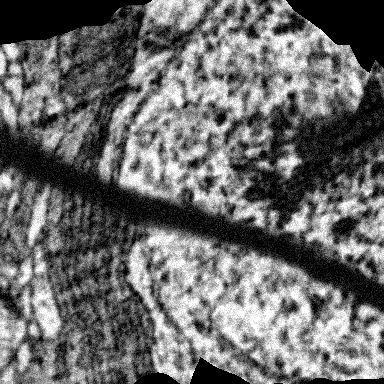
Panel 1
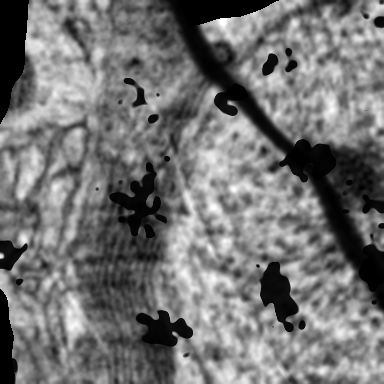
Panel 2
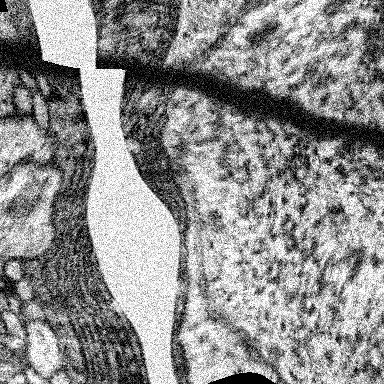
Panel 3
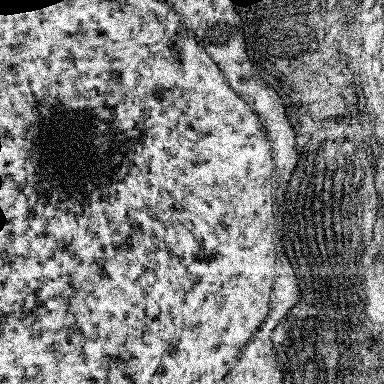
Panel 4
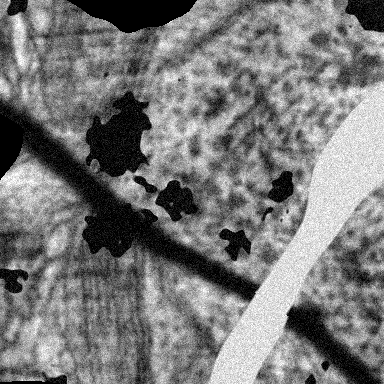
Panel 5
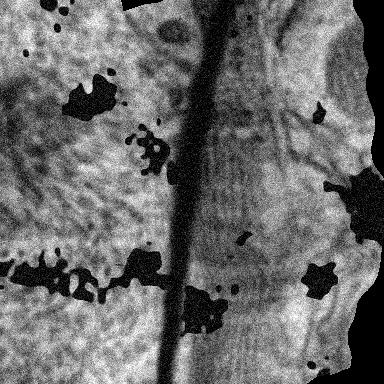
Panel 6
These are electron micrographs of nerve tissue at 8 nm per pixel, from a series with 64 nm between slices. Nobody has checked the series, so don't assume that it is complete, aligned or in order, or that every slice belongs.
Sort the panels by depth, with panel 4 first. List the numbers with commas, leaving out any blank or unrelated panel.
4, 1, 2, 6, 3, 5

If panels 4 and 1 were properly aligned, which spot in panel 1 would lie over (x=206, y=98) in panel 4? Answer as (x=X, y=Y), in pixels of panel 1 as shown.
(x=172, y=106)

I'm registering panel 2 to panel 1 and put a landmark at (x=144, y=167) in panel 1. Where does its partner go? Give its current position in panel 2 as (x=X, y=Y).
(x=216, y=148)

